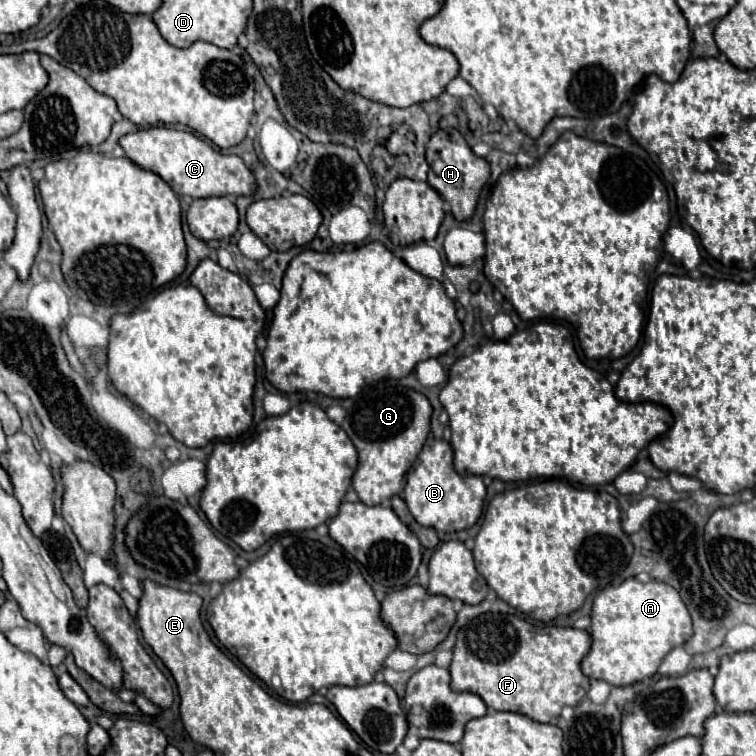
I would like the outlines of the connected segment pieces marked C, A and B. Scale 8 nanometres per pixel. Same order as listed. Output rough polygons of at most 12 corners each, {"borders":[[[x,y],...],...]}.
{"borders":[[[186,130],[120,138],[140,168],[178,196],[248,196],[240,156]],[[628,578],[598,592],[590,680],[630,686],[692,636],[678,592]],[[428,440],[404,502],[420,526],[472,528],[486,486],[460,476],[446,440]]]}

